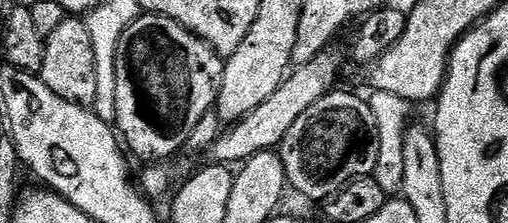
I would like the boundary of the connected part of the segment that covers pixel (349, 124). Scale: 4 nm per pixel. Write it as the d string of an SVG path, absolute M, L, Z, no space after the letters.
M333 90L324 96L294 126L290 129L290 134L280 143L278 155L284 164L284 175L287 183L292 184L304 196L309 196L312 200L327 201L328 197L335 196L342 191L352 180L357 180L363 176L371 176L376 171L378 162L378 126L372 113L371 103L360 96L355 96L352 92L340 92Z

